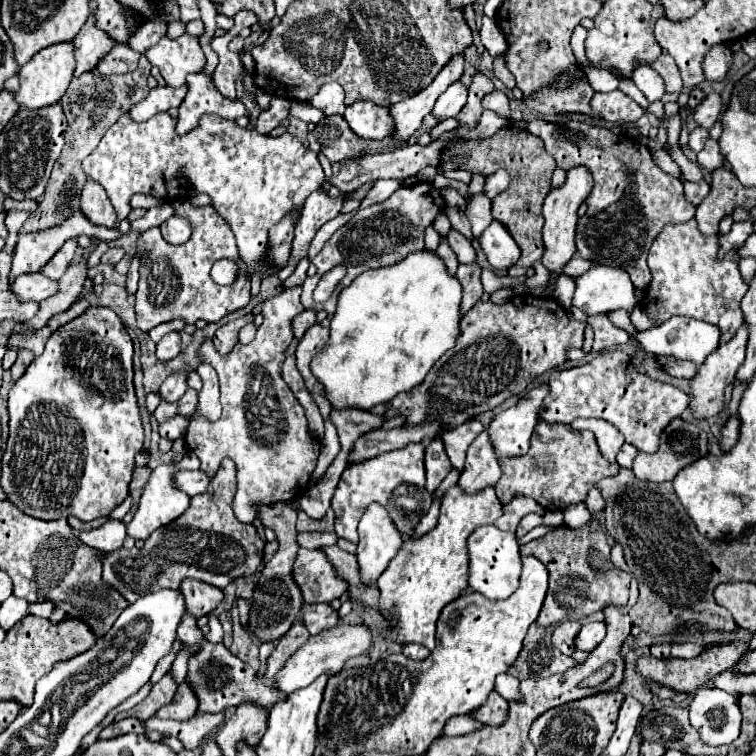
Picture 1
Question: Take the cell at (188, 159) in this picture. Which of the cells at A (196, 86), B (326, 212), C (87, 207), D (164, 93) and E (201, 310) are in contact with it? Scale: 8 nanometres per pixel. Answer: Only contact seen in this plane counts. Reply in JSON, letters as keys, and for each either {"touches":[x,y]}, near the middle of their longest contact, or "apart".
{"A":{"touches":[198,121]},"B":{"touches":[309,195]},"C":{"touches":[106,194]},"D":{"touches":[146,119]},"E":{"touches":[229,227]}}

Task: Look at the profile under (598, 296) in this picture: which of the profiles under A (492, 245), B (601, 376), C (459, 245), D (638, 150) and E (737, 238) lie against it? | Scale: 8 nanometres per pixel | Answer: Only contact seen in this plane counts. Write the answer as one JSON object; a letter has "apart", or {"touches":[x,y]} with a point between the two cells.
{"A":"apart","B":"apart","C":"apart","D":{"touches":[618,268]},"E":"apart"}

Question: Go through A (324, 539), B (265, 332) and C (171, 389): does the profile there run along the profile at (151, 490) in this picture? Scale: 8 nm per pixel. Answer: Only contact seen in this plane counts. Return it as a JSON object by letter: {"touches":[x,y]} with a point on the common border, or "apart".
{"A":"apart","B":{"touches":[196,456]},"C":"apart"}

